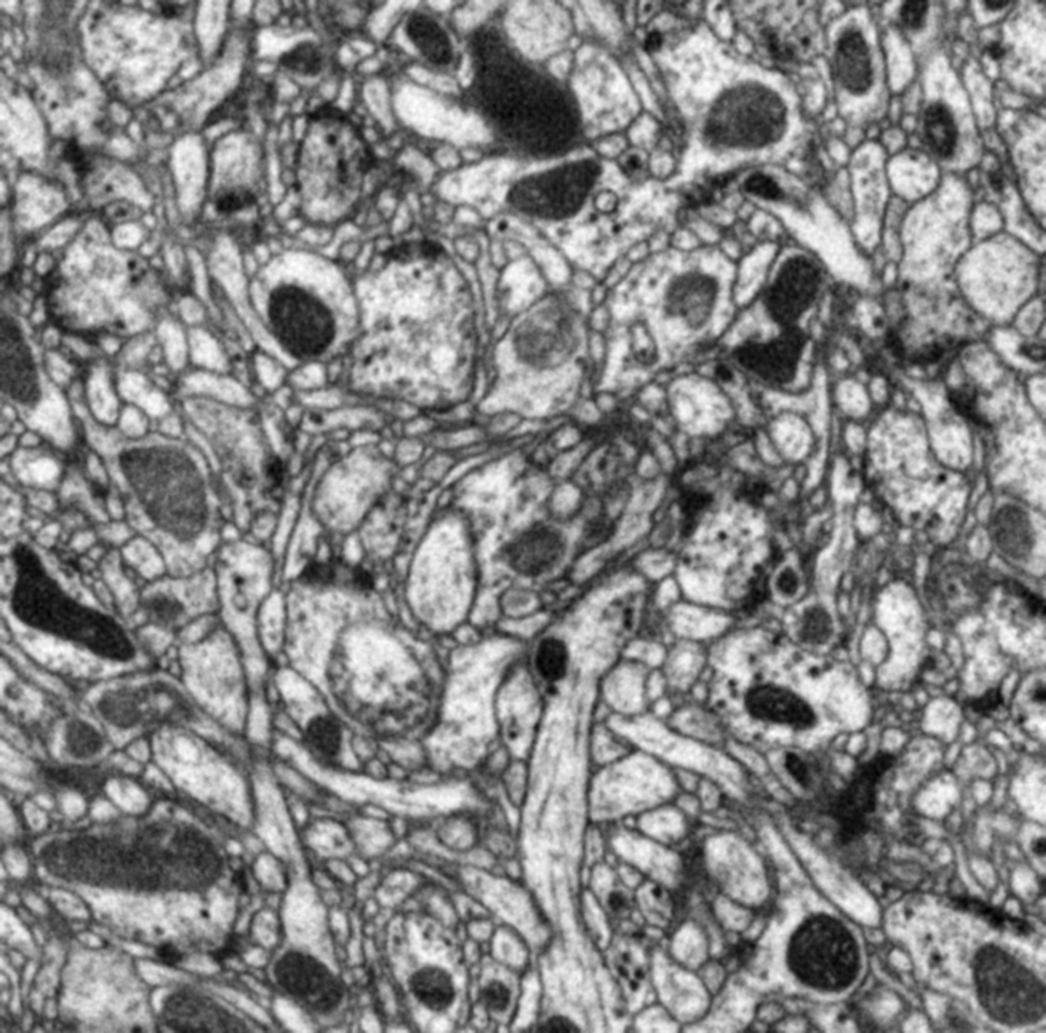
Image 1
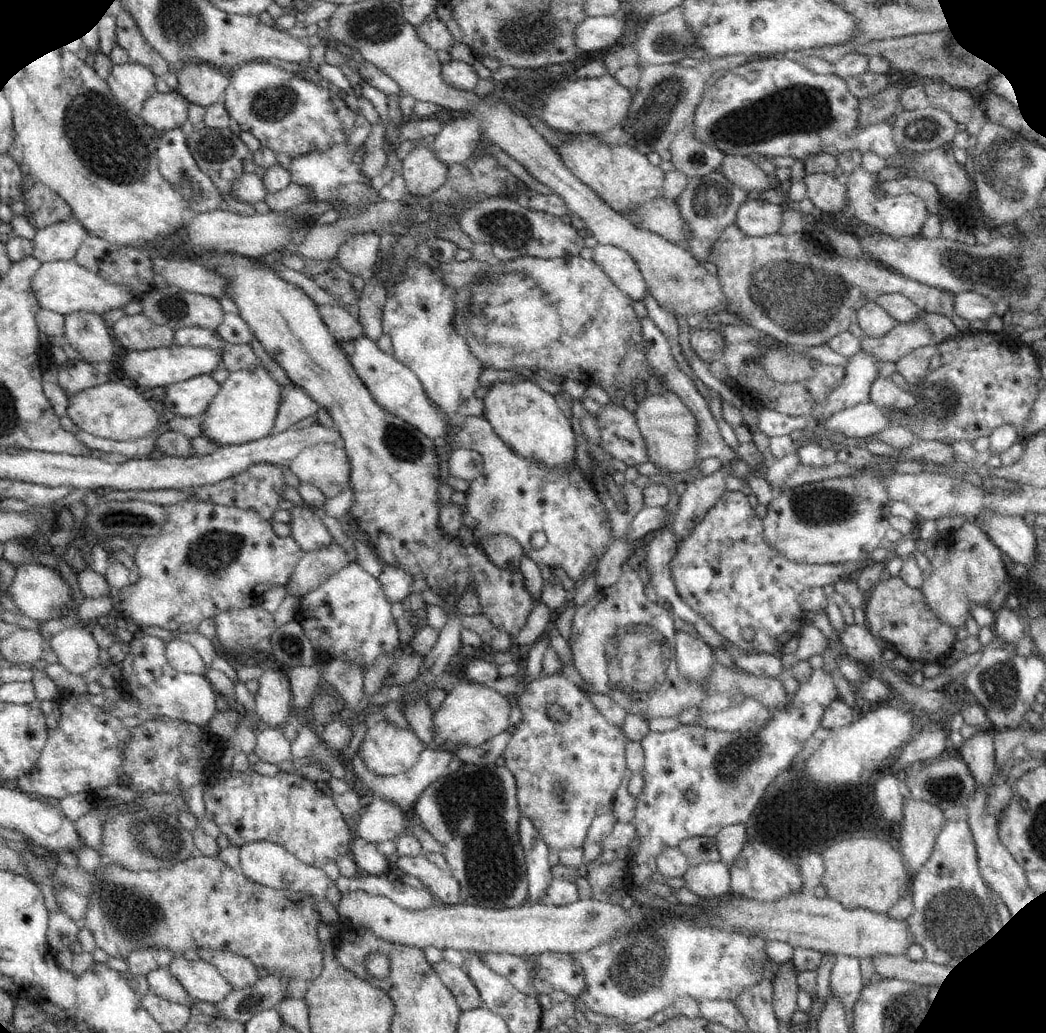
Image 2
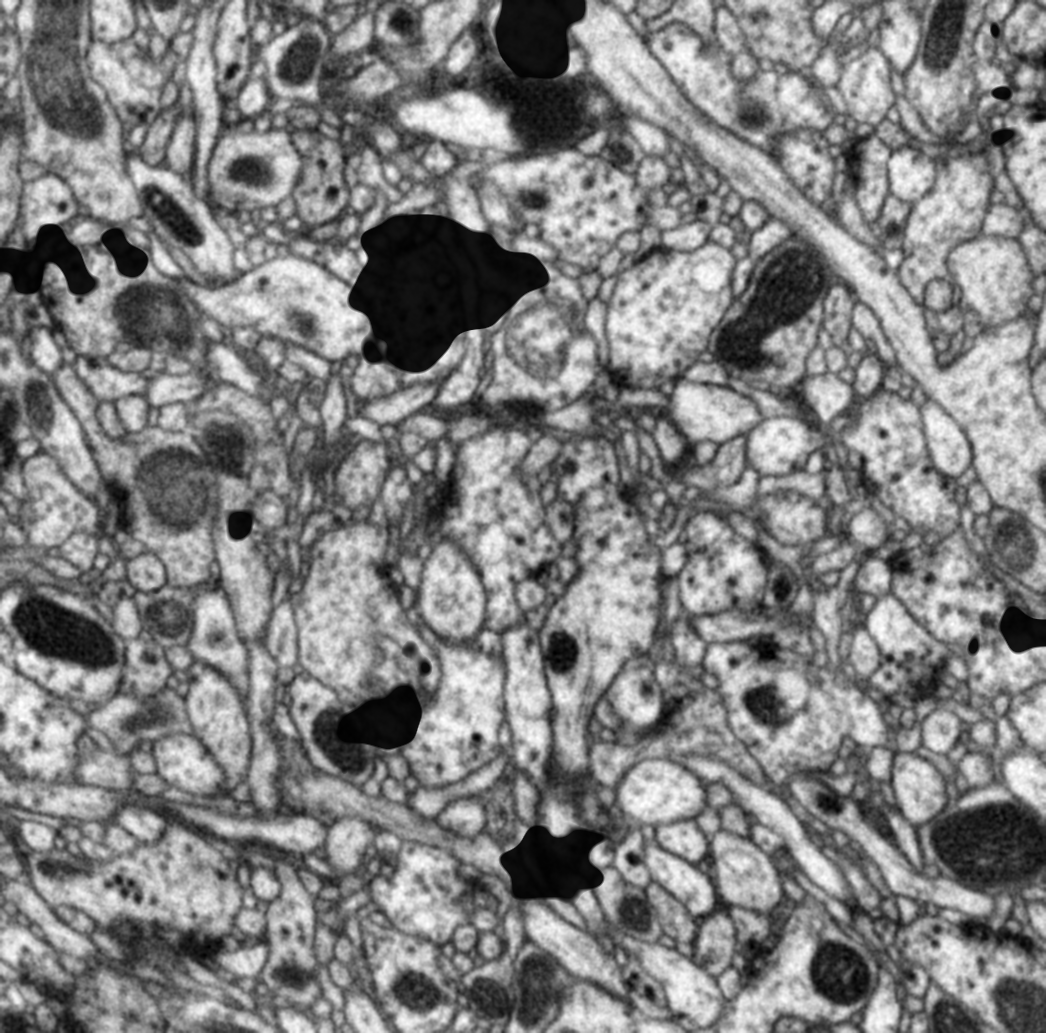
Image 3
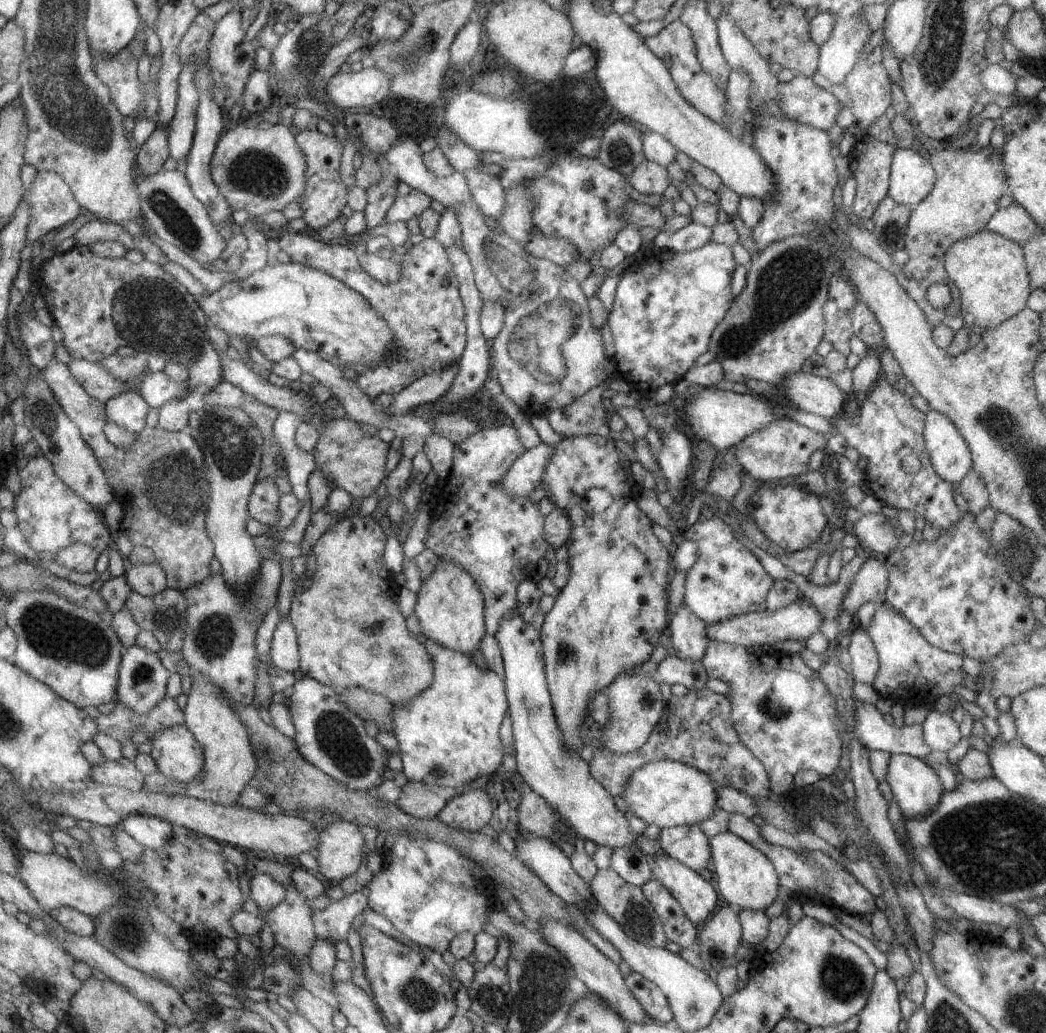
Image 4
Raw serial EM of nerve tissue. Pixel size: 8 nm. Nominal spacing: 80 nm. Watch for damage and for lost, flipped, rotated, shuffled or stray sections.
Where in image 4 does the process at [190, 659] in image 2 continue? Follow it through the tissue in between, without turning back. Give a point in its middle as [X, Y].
[864, 657]

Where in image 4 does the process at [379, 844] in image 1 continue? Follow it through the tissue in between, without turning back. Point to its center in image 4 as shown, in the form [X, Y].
[339, 848]

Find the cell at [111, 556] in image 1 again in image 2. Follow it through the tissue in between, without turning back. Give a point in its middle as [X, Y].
[742, 173]

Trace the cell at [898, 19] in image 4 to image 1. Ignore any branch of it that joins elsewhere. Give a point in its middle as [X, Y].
[900, 68]

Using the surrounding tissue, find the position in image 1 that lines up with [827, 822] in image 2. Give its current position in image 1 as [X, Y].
[529, 91]

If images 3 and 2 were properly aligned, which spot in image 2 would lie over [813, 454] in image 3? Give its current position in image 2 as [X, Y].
[357, 762]

